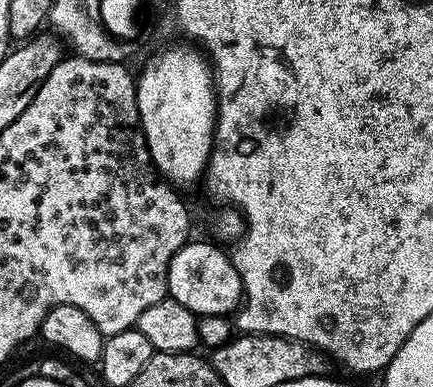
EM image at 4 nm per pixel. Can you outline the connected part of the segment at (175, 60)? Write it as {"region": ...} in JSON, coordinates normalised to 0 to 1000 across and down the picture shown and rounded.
{"region":[[[450,114],[397,116],[360,137],[333,168],[323,199],[312,202],[314,264],[323,300],[323,333],[342,372],[342,388],[370,455],[400,481],[443,478],[473,455],[480,416],[490,406],[490,370],[499,339],[499,214],[494,181],[473,140]]]}

